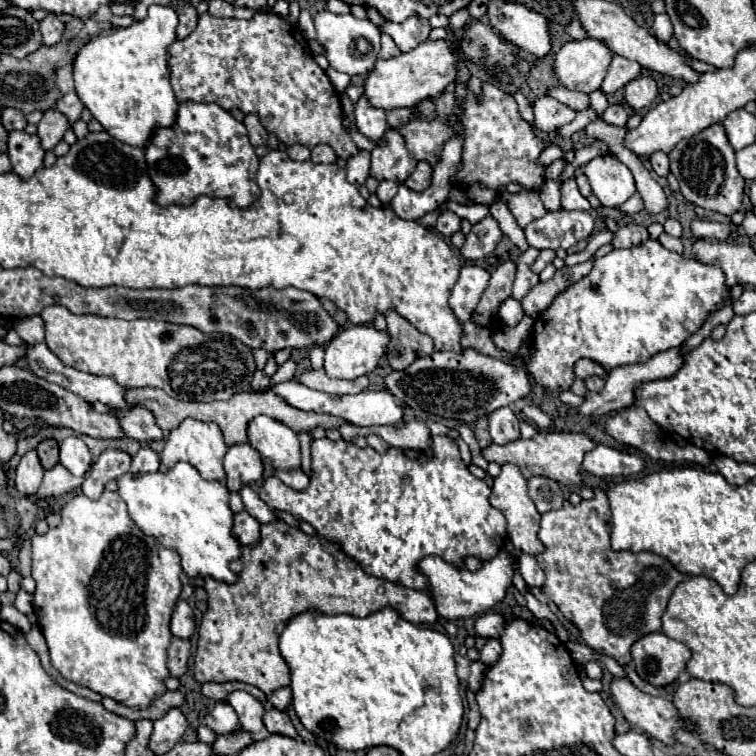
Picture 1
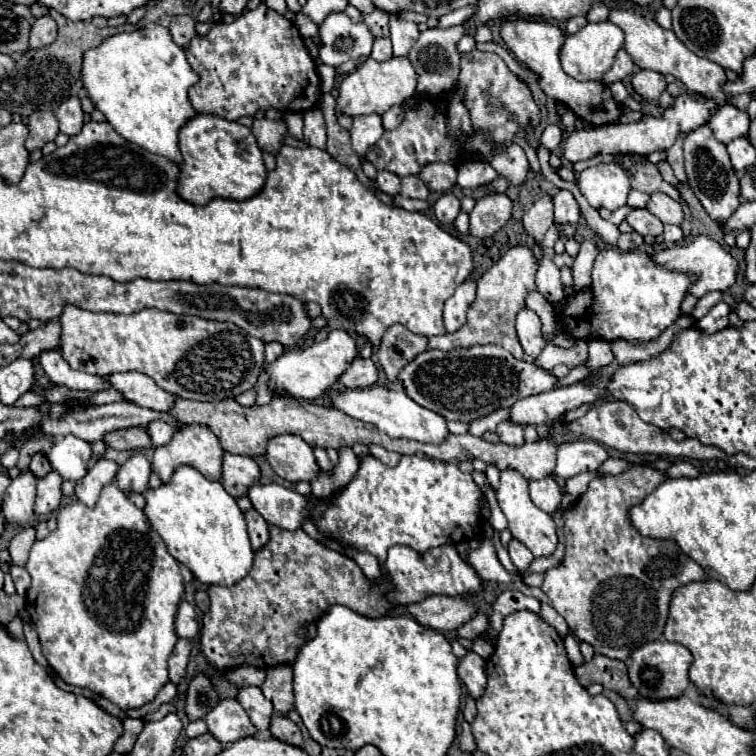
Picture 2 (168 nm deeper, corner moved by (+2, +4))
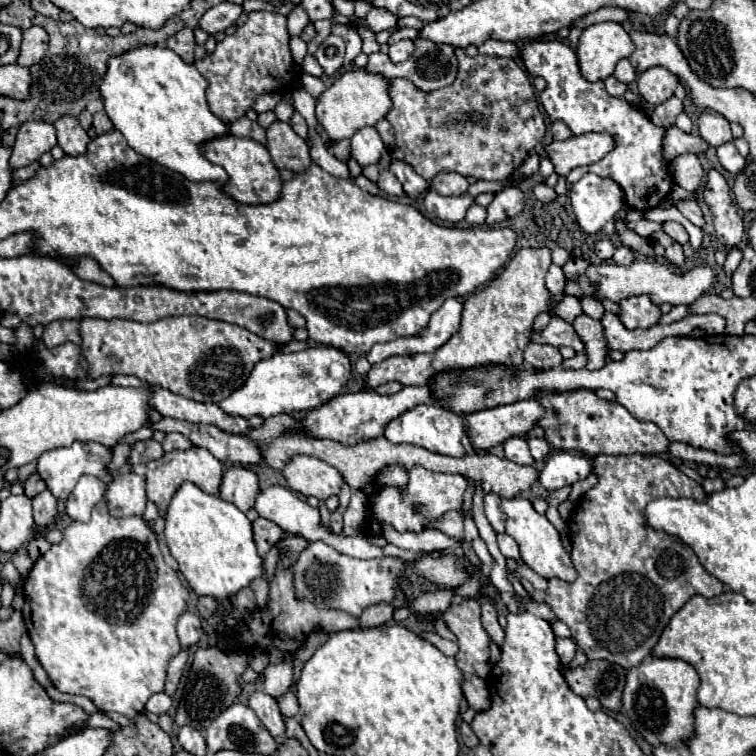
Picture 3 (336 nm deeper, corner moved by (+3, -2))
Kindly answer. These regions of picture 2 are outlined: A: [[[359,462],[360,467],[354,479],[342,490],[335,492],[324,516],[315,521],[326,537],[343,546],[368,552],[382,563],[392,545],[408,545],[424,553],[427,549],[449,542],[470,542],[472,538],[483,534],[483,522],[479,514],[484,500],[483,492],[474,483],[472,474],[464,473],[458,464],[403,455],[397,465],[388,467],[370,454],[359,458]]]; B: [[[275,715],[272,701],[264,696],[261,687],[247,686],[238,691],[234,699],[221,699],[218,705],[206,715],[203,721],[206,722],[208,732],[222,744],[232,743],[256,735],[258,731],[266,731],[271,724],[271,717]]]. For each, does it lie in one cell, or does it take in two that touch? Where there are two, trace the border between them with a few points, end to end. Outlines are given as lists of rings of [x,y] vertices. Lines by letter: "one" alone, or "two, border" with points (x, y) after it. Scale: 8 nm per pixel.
A: one
B: two, border (235, 699), (239, 702), (257, 730)

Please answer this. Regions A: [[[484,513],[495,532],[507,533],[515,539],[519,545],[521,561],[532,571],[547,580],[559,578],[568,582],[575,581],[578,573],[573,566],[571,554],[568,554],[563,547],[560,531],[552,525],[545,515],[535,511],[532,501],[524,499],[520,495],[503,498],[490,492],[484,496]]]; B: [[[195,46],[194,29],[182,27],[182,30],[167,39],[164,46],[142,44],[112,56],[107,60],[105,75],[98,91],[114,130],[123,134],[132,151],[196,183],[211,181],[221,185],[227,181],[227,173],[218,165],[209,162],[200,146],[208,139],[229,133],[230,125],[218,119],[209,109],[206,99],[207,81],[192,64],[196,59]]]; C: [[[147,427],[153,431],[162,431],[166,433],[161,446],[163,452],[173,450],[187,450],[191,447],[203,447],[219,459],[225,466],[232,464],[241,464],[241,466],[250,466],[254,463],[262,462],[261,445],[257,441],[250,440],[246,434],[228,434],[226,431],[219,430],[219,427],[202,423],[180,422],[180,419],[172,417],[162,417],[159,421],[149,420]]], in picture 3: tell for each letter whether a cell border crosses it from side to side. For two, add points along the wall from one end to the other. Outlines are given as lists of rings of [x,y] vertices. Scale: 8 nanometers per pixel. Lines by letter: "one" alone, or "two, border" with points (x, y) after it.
A: two, border (500, 497), (499, 507), (504, 514), (504, 532)
B: two, border (164, 45), (171, 48), (185, 62), (191, 64)
C: two, border (166, 433), (180, 432), (193, 446)

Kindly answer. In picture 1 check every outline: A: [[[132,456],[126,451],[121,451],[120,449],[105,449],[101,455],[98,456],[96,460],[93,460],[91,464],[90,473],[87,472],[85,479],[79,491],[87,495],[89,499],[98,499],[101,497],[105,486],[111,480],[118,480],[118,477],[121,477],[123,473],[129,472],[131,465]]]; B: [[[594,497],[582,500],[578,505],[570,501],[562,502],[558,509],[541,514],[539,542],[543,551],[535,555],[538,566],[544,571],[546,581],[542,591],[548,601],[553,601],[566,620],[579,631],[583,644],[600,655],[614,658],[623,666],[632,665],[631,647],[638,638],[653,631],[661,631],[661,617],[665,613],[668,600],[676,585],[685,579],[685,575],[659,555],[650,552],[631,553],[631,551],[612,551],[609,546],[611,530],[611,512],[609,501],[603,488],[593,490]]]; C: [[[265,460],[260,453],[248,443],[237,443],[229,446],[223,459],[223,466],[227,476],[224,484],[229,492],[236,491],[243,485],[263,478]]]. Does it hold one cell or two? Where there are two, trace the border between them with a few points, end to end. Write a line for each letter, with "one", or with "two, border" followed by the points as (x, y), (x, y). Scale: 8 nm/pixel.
A: one
B: one
C: one

